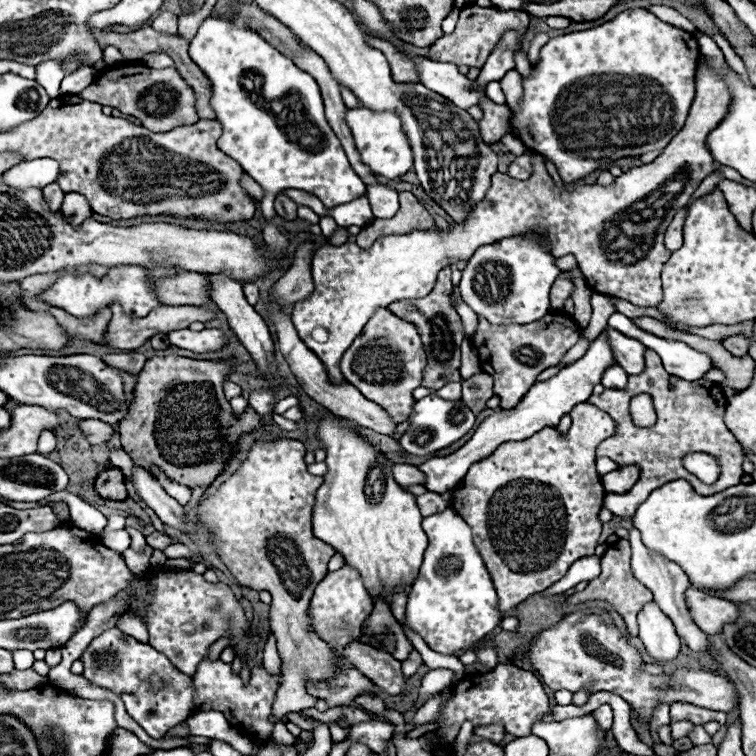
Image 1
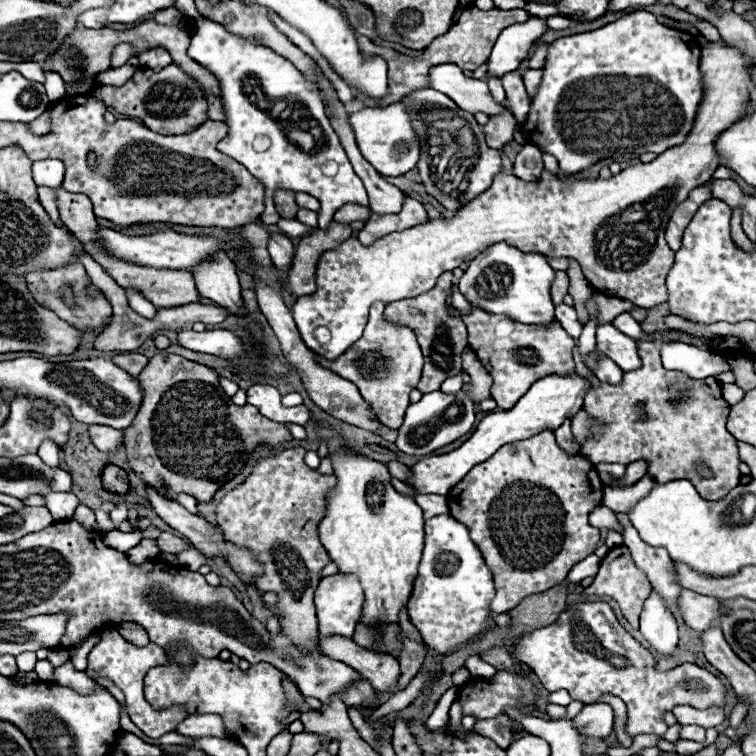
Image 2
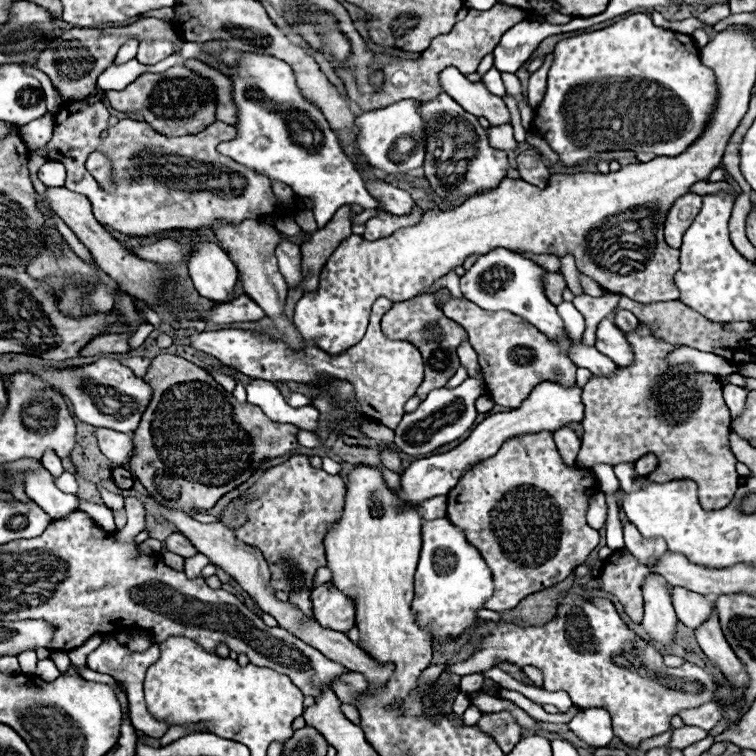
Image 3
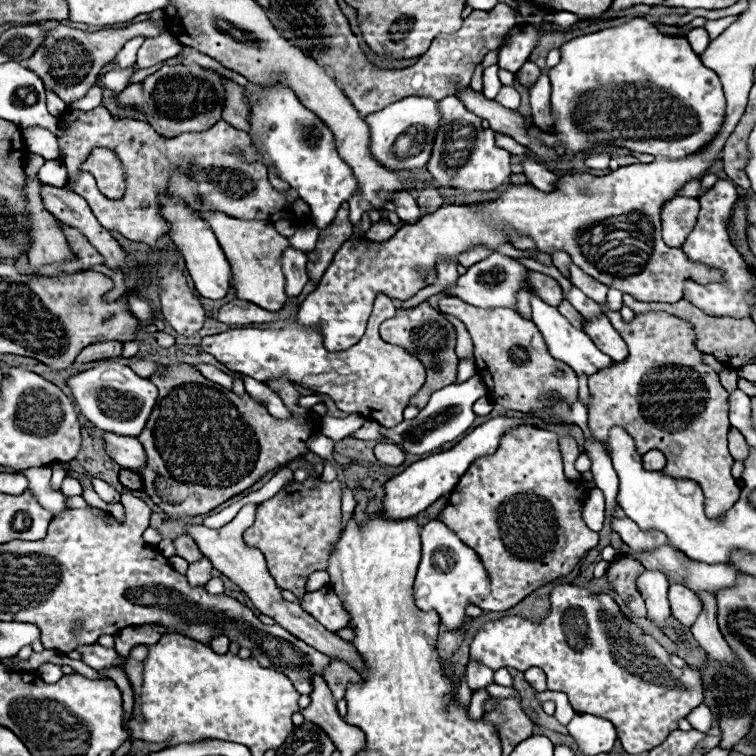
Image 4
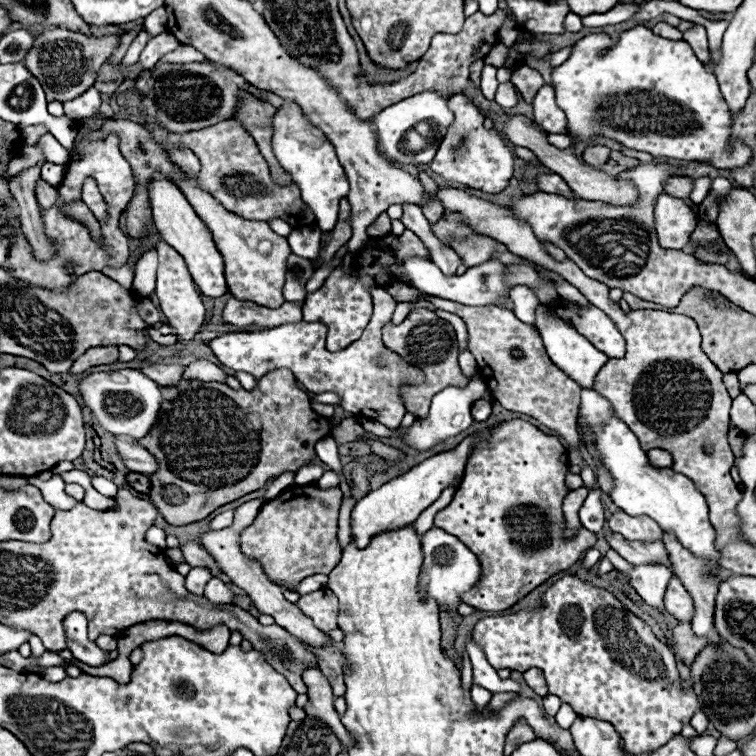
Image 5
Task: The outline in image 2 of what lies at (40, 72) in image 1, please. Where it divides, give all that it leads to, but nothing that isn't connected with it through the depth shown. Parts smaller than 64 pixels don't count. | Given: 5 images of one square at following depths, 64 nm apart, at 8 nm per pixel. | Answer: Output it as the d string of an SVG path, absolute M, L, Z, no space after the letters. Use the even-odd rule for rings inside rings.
M46 70L44 72L44 88L46 88L46 94L52 102L58 102L64 98L64 80L58 76L58 72L50 72Z

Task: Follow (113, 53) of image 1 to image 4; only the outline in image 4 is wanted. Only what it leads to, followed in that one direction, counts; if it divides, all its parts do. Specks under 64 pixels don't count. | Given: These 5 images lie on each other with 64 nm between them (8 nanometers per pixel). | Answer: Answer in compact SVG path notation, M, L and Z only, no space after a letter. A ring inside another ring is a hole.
M142 36L128 40L128 42L124 44L124 48L118 52L118 56L116 56L116 64L122 66L122 68L132 66L132 64L136 62L136 52L138 52L138 48L142 46L142 42L144 42Z

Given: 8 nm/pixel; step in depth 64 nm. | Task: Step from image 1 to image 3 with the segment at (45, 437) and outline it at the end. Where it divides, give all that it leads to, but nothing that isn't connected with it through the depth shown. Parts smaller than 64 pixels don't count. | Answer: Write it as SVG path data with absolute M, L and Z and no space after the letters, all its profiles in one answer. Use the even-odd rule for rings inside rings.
M46 450L44 456L42 456L42 466L52 474L52 476L60 476L64 470L62 470L62 464L60 464L60 458L52 452L52 450Z

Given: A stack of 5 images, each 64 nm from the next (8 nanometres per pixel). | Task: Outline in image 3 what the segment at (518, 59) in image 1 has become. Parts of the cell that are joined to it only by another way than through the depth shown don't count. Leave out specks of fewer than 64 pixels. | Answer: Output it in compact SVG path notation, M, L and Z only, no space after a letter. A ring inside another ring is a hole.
M548 54L545 57L542 67L536 72L532 72L530 78L528 78L528 102L530 102L530 106L532 106L534 110L538 108L538 104L542 102L542 96L544 96L544 92L546 92L547 72L553 59L553 54Z

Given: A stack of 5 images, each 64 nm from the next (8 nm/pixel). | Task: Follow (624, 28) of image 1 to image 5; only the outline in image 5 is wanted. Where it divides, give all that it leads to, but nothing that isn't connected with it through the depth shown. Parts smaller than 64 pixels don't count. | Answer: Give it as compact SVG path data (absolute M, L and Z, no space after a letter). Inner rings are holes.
M644 24L620 32L618 38L612 38L606 32L580 38L574 42L570 58L552 70L552 84L556 104L566 114L566 134L576 142L590 142L604 136L626 148L648 152L654 158L706 162L726 170L744 166L752 158L752 150L740 142L734 142L732 150L728 150L732 118L726 100L720 94L716 76L704 68L688 42L656 36Z

